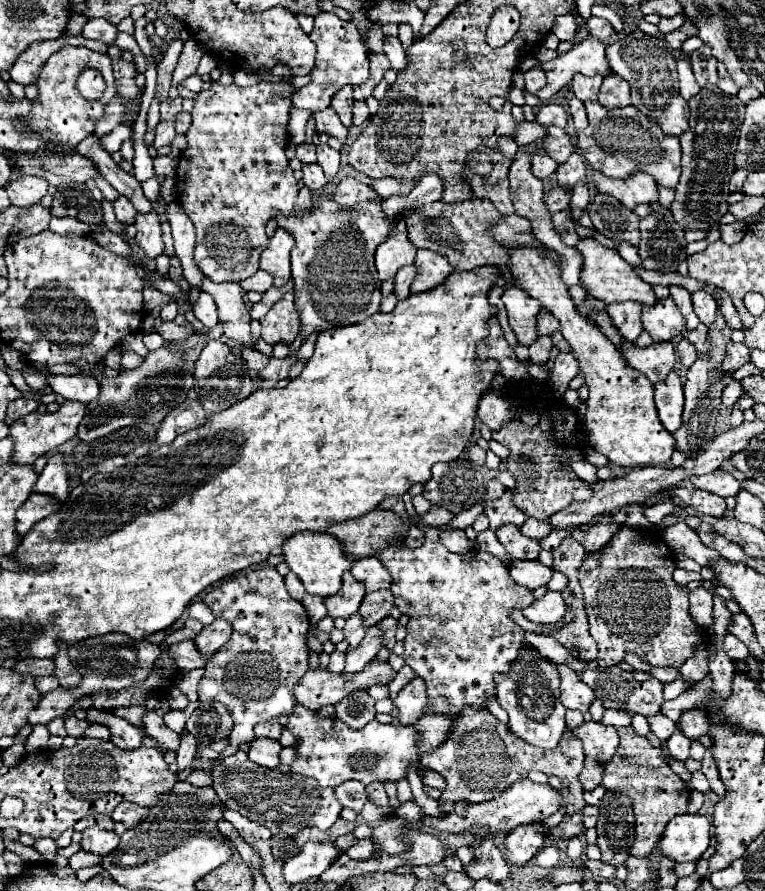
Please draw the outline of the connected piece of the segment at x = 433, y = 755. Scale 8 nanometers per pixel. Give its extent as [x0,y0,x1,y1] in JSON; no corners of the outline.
[421,706,585,814]

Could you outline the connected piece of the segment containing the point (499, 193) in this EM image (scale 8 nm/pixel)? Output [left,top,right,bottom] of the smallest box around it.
[467,154,513,214]

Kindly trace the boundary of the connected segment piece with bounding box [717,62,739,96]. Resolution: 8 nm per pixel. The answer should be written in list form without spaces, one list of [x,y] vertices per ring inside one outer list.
[[[719,62],[719,66],[717,66],[717,70],[719,70],[719,82],[717,82],[717,86],[725,92],[725,94],[731,94],[731,96],[735,96],[737,92],[739,92],[739,88],[737,88],[737,84],[731,80],[731,76],[729,76],[729,72],[725,70],[725,66]]]

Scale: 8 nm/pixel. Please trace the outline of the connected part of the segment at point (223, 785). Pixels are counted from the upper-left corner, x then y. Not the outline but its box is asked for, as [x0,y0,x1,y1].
[213,760,343,836]

